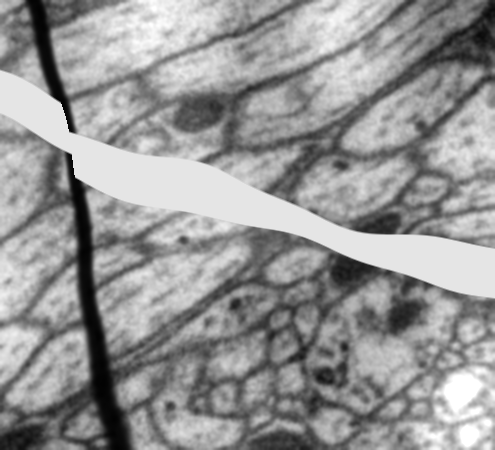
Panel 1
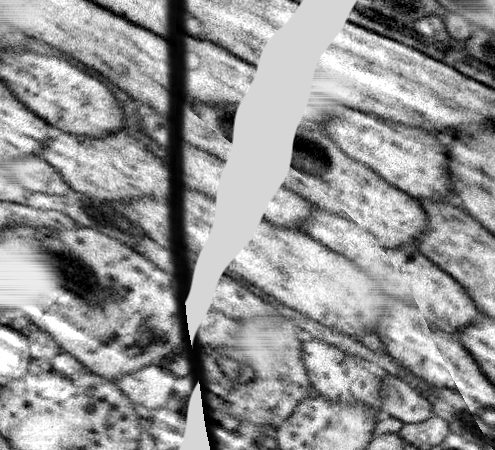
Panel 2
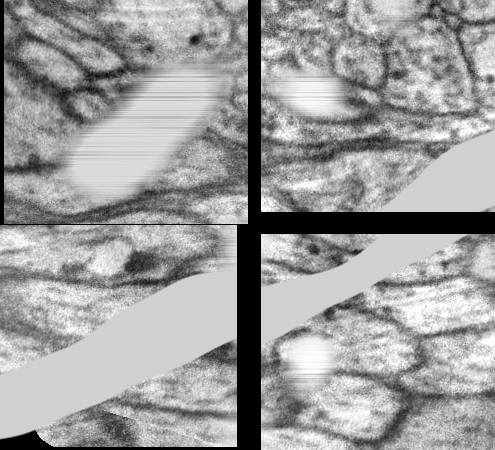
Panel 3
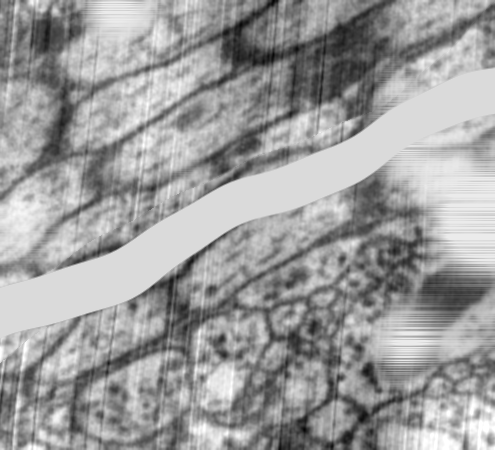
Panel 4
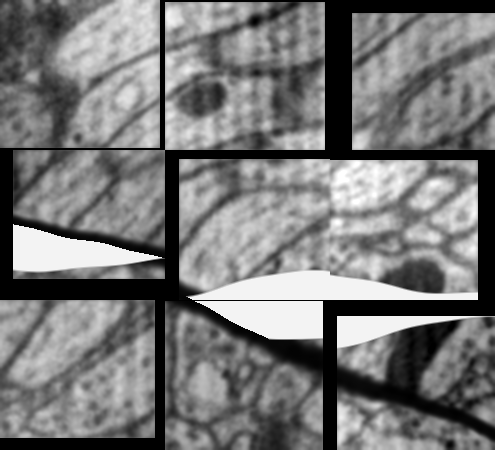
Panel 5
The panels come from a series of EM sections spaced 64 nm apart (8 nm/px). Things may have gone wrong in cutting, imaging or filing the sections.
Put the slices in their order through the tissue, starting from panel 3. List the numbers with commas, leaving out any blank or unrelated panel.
3, 1, 2, 5, 4

